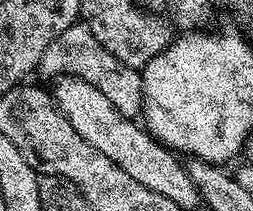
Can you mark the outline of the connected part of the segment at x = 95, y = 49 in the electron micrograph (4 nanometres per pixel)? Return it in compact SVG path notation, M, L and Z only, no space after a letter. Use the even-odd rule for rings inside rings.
M83 24L66 28L62 36L52 41L50 48L46 48L42 56L39 69L49 70L50 73L56 74L55 76L80 78L84 82L94 84L94 88L98 88L98 92L102 92L102 96L110 100L112 107L122 117L133 120L141 117L144 109L144 79L141 71L130 68L114 56L110 56L110 52L106 52L106 48L102 48L98 40L94 40L92 33Z

